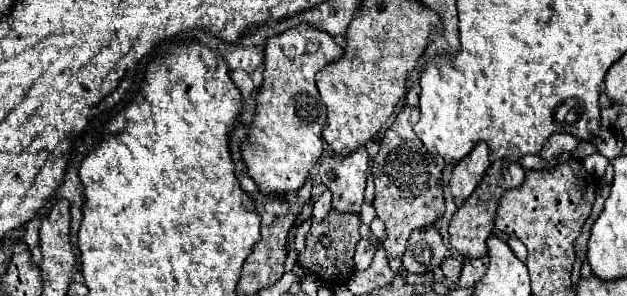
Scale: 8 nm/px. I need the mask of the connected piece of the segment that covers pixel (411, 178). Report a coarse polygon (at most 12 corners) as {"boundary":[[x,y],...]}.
{"boundary":[[403,106],[371,164],[389,258],[445,212],[441,156]]}

